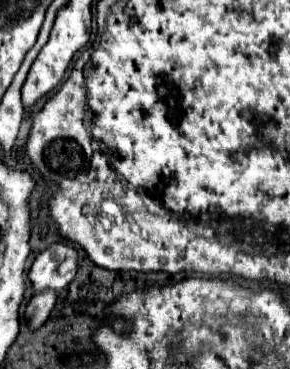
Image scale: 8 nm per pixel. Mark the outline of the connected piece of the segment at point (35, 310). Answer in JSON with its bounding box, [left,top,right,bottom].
[26,288,56,328]

